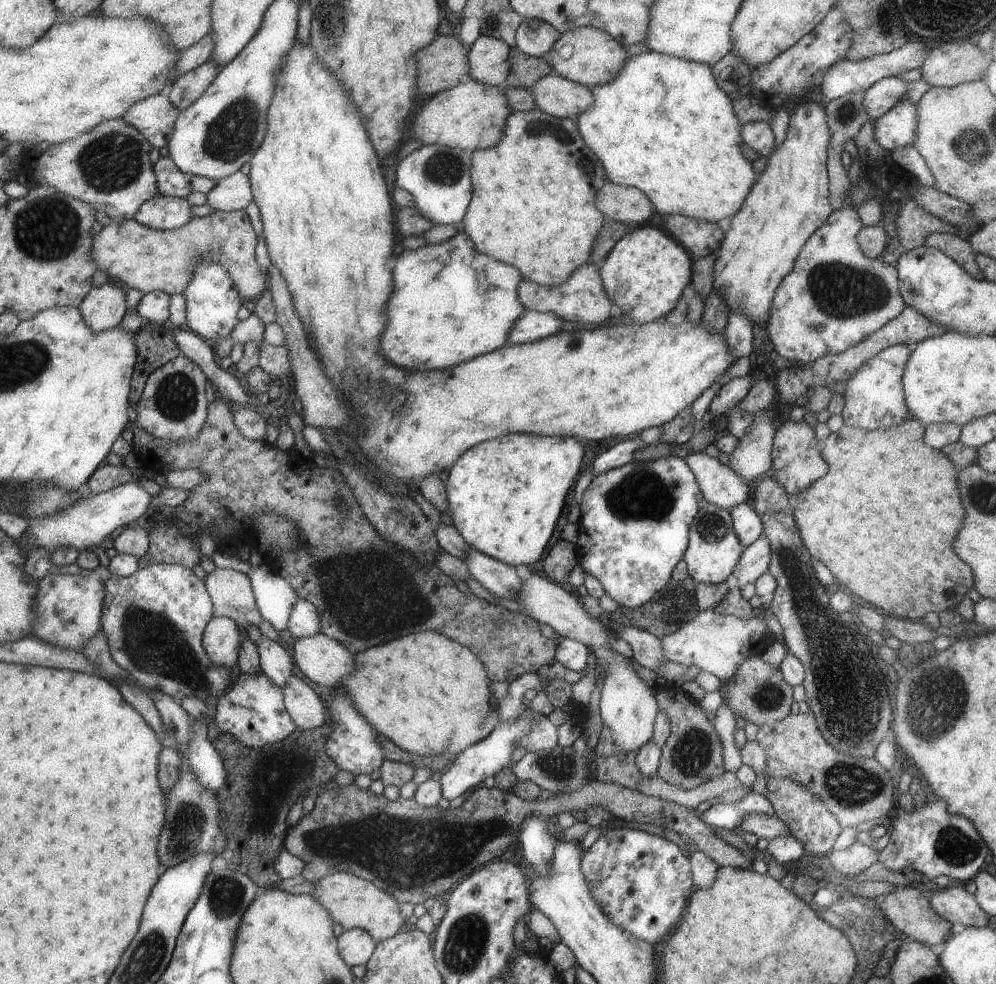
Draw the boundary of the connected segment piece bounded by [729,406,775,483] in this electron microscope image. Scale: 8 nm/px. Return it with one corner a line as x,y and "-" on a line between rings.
769,406
764,410
754,413
753,425
749,428
748,434
739,439
738,446
729,454
731,458
730,467
735,469
744,480
758,478
768,469
772,468
772,447
774,438
774,419
773,408

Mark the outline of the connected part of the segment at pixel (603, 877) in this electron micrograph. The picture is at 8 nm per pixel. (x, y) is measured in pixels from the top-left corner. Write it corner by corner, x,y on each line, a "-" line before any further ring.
608,829
583,854
582,871
592,896
602,906
604,914
624,932
650,944
656,944
658,938
662,938
666,930
676,924
676,920
682,916
684,906
687,906
694,894
690,862
678,847
676,843
660,838
659,832

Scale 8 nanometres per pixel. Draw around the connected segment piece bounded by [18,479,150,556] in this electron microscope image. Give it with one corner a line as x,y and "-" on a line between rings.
134,479
99,495
90,493
90,496
84,496
67,511
53,517
28,519
30,526
26,536
18,542
24,548
26,556
38,547
48,549
52,554
62,547
80,550
87,550
85,548
92,546
98,547
114,530
136,524
136,518
140,518
148,510
148,506
150,506
150,494
140,486
138,480

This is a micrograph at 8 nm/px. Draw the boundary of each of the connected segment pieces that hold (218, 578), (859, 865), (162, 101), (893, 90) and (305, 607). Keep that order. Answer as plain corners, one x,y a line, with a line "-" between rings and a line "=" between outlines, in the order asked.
216,567
212,572
207,574
208,579
208,592
210,593
211,600
214,602
214,616
222,616
224,614
224,604
226,608
232,608
234,610
234,600
238,600
238,606
240,606
240,600
244,602
244,608
246,608
246,602
252,602
252,608
254,608
254,595
253,586
250,578
247,574
234,569
221,569
=
855,841
845,850
832,850
828,853
828,861
833,868
841,872
842,876
849,874
859,874
878,861
879,852
871,847
=
160,92
138,101
124,118
160,149
169,144
179,112
167,92
=
884,77
865,90
863,100
866,112
872,120
885,115
898,101
908,99
908,84
902,77
=
298,599
292,607
288,630
292,637
313,637
321,632
320,613
313,602

